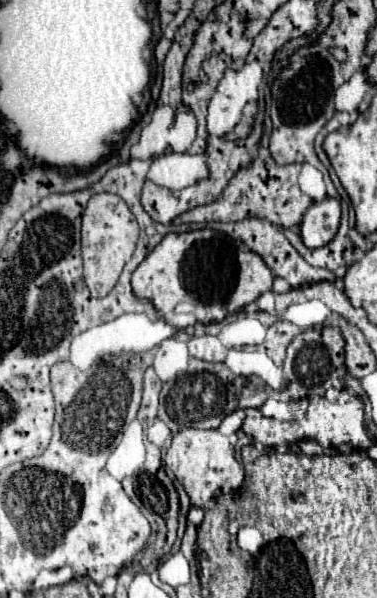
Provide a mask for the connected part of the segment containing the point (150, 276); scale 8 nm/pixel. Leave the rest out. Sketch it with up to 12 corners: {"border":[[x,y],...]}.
{"border":[[205,227],[133,271],[169,325],[217,323],[271,291],[259,255]]}

